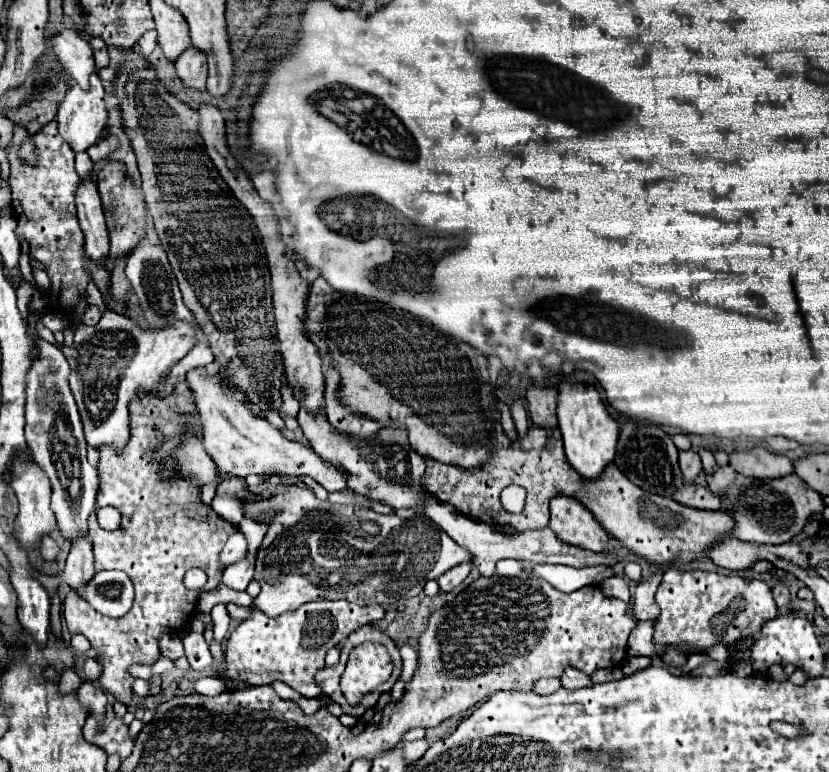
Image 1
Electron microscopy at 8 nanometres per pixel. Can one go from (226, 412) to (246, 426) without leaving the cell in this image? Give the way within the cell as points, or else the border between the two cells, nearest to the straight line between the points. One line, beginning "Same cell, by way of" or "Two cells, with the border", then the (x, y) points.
Same cell, by way of (236, 420)

